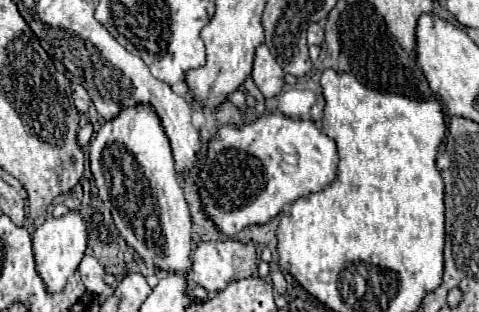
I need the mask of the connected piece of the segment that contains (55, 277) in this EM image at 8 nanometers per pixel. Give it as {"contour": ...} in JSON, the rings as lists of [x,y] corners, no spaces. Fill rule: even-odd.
{"contour":[[[70,211],[68,215],[60,219],[50,217],[34,231],[32,249],[34,249],[34,259],[36,259],[36,271],[42,277],[44,287],[50,295],[60,293],[66,287],[68,277],[78,269],[80,259],[84,257],[86,241],[88,241],[88,231],[78,211]]]}

